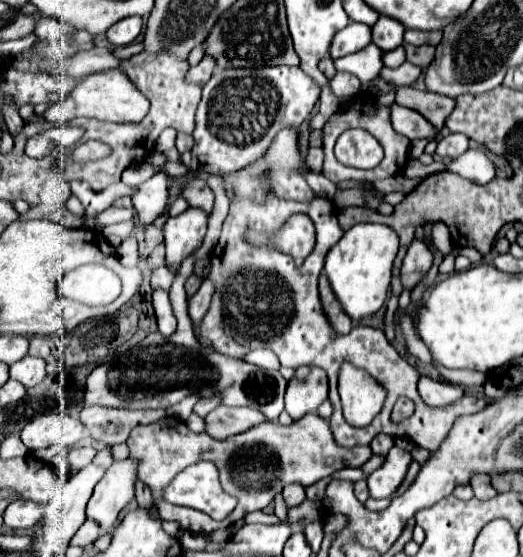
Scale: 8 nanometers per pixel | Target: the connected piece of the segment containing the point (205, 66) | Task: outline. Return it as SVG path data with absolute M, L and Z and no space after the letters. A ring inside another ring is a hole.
M204 57L196 67L192 67L192 69L188 71L188 79L190 79L192 83L196 83L196 85L204 85L204 83L212 77L214 65L216 65L214 57Z

